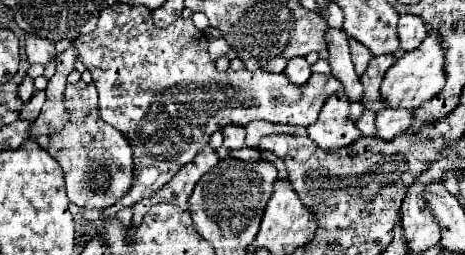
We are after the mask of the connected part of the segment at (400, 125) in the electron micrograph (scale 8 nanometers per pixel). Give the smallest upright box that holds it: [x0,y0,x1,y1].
[375,107,415,139]

